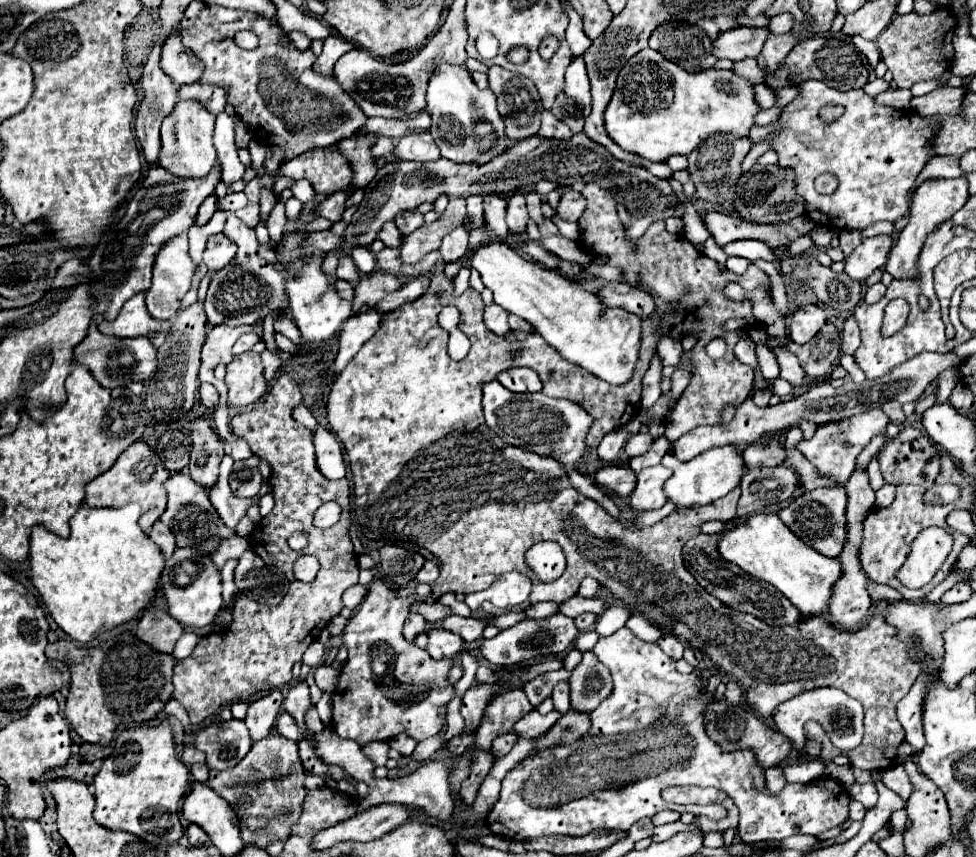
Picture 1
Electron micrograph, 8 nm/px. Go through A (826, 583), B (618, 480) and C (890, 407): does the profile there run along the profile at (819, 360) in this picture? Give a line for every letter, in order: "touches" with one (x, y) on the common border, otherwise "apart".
A: apart
B: apart
C: apart

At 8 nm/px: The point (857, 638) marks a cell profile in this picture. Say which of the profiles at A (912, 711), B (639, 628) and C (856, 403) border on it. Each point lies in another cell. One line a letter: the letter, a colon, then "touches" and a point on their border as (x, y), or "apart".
A: touches (897, 706)
B: touches (650, 621)
C: touches (692, 429)

